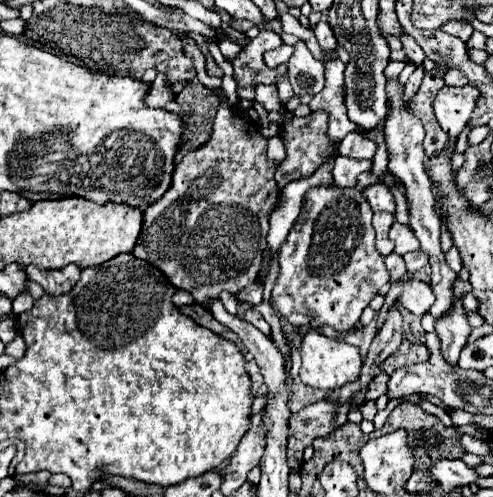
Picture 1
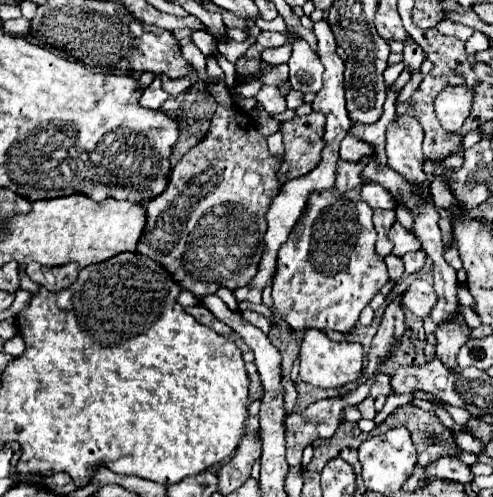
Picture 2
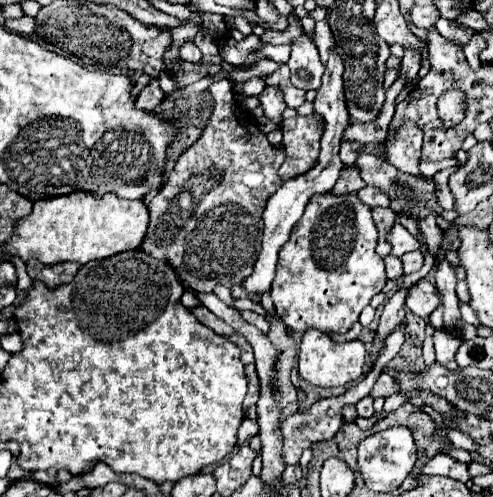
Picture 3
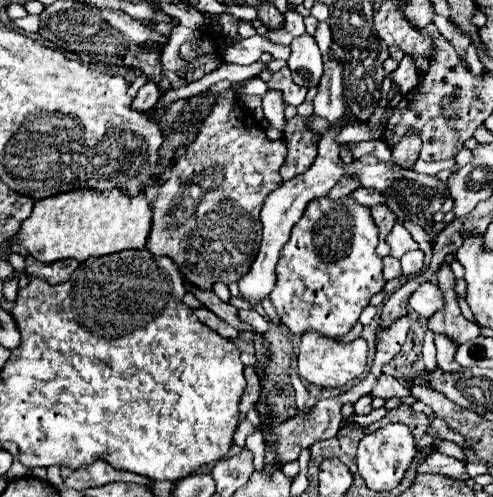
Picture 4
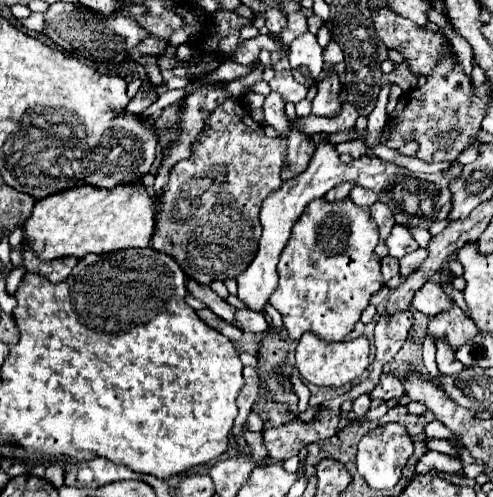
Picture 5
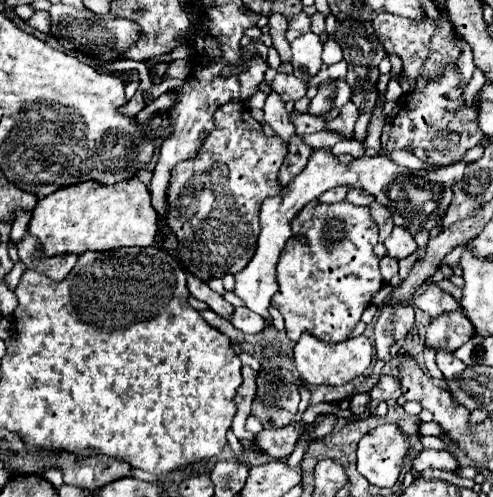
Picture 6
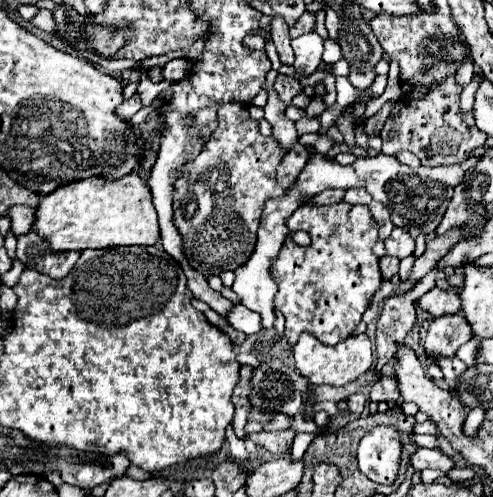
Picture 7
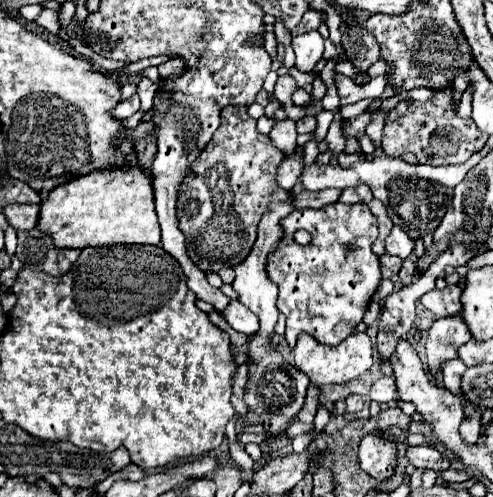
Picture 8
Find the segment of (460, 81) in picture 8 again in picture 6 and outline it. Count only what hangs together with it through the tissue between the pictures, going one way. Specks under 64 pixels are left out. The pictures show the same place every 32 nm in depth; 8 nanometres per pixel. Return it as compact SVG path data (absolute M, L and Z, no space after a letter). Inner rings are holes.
M456 38L456 44L458 44L458 48L460 48L460 58L458 58L458 68L460 68L460 72L462 72L462 76L464 76L464 80L470 80L470 76L472 76L472 72L474 72L474 62L472 62L472 48L468 46L468 42L466 40L462 40L462 38Z

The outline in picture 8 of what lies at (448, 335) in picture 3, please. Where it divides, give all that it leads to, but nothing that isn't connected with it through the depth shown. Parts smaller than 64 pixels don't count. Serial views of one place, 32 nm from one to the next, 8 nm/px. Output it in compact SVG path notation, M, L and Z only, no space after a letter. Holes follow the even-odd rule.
M448 360L442 364L442 374L444 374L444 386L460 396L460 376L466 372L466 366L462 360Z

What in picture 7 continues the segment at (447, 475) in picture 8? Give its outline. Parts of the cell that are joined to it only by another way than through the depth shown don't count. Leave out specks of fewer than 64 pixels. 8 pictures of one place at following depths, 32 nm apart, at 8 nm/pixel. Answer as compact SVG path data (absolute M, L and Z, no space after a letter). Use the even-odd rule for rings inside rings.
M470 467L462 469L454 468L447 472L447 477L452 481L465 481L473 479L475 472Z

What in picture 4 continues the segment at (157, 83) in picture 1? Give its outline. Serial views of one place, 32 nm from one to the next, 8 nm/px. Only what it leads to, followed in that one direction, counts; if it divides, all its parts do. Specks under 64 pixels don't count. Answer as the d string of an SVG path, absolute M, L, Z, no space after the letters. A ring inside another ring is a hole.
M148 82L146 86L140 88L138 96L136 96L134 102L132 102L132 108L134 108L134 110L140 110L140 112L152 110L152 108L156 106L156 102L160 100L160 96L162 96L162 92L158 90L158 84Z

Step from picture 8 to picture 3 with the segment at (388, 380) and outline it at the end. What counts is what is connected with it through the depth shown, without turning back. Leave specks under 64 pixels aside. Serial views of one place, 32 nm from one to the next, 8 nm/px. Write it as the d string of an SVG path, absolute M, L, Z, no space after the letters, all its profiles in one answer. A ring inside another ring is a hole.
M380 374L378 376L378 380L376 380L376 384L374 384L374 388L372 388L372 392L370 392L370 396L372 398L378 398L378 396L392 396L395 393L401 393L405 395L411 396L418 396L418 393L416 391L414 392L396 392L396 386L394 386L394 382L392 382L392 376L390 374ZM394 390L394 392L392 392Z

